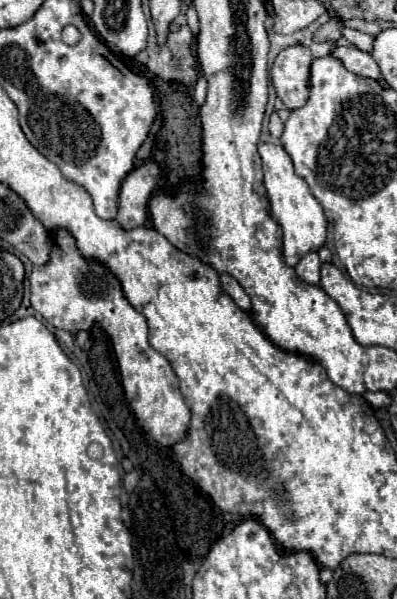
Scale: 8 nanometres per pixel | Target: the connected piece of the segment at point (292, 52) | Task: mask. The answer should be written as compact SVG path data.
M290 46L276 56L272 66L272 82L278 98L288 110L302 108L310 94L312 54L304 46Z

